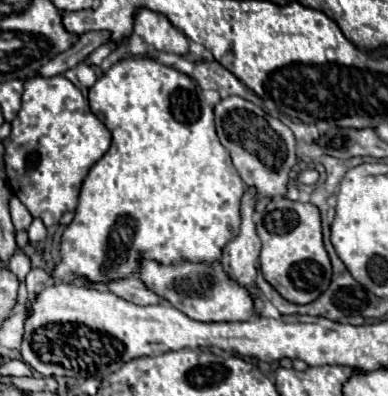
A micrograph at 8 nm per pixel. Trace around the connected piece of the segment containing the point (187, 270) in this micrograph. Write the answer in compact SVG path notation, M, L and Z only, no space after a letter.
M143 261L139 277L143 283L157 291L163 299L167 299L173 307L183 311L187 317L201 323L229 323L229 321L245 321L253 315L253 299L251 293L231 281L221 263L213 265L203 263L181 263L181 265L159 265L155 261Z

